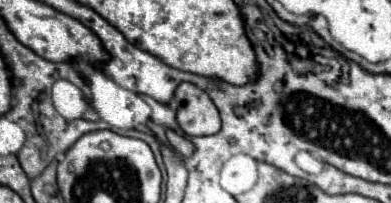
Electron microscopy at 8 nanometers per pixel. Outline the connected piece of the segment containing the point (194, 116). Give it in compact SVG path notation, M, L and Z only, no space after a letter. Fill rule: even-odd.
M181 83L175 91L177 123L187 135L213 135L221 127L219 111L209 95L193 83Z

